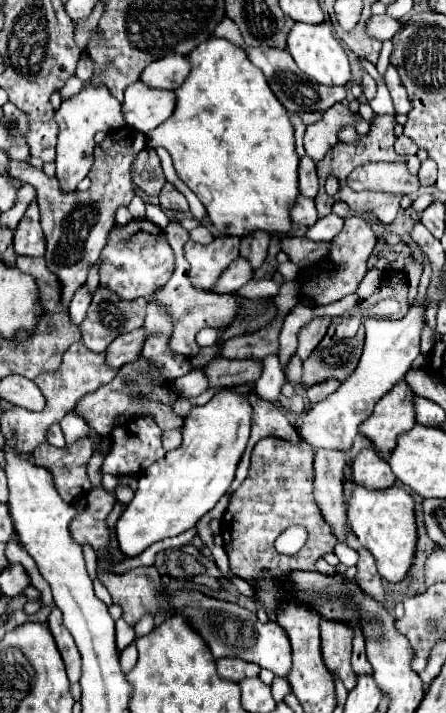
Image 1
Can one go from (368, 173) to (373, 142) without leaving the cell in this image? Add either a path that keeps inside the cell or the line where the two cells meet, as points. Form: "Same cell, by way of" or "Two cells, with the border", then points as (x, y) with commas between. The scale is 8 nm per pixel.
Two cells, with the border (347, 188), (346, 181), (349, 174), (355, 168), (372, 161), (404, 162), (408, 166), (409, 172), (417, 175)

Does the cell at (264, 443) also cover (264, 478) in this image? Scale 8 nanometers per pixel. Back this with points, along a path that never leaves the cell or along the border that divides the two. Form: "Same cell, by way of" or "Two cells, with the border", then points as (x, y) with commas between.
Same cell, by way of (270, 461)

